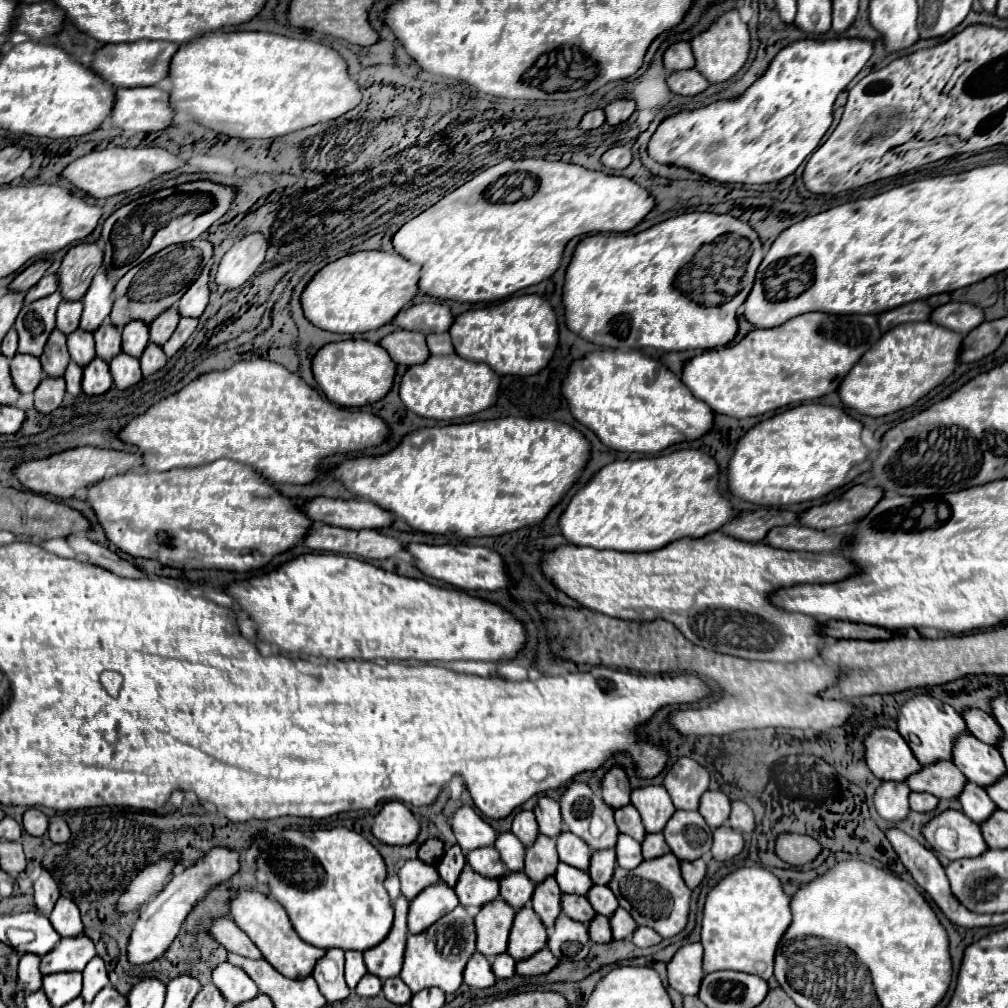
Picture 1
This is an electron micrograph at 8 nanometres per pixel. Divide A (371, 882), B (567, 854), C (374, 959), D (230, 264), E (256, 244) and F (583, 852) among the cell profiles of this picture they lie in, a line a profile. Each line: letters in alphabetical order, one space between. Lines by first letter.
A
B F
C
D E

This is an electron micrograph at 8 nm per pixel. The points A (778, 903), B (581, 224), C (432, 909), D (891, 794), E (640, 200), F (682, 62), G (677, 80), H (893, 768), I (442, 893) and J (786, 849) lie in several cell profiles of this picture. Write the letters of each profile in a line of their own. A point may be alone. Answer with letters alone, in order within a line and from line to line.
A
B E
C I
D
F
G
H
J

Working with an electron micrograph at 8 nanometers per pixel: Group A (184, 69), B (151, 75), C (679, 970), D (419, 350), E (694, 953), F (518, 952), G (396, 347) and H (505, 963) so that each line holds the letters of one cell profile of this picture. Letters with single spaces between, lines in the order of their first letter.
A
B
C E
D G
F
H

